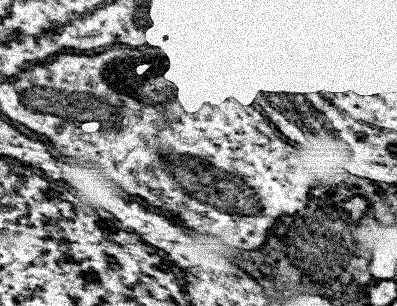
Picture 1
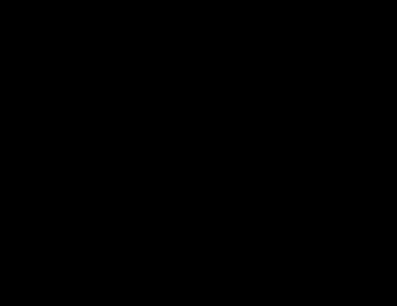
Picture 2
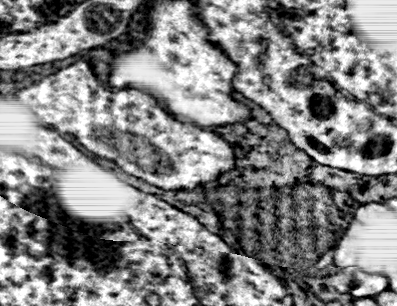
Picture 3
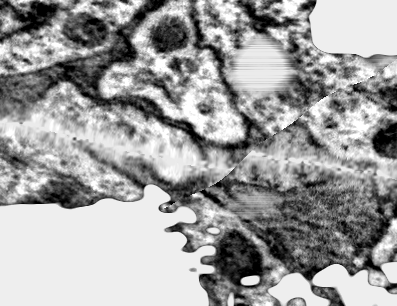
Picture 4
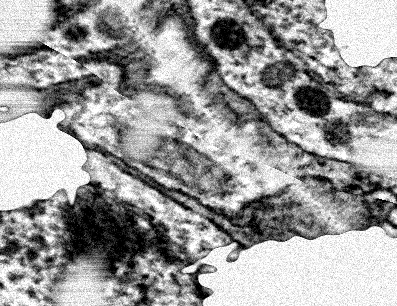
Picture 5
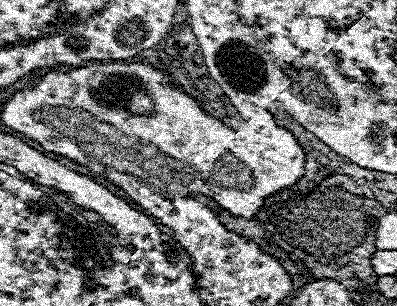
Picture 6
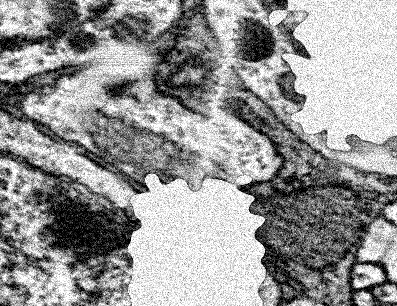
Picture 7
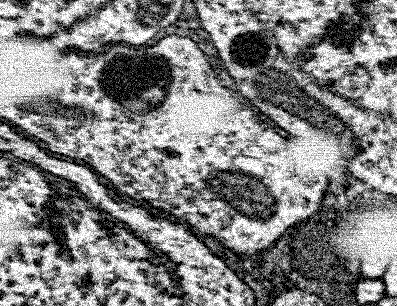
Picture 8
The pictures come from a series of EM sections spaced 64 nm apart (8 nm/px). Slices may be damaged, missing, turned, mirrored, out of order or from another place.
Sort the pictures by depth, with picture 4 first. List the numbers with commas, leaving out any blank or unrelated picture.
4, 3, 5, 7, 6, 1, 8

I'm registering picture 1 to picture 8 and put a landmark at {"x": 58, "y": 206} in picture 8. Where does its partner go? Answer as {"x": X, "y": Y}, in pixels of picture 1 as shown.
{"x": 60, "y": 213}

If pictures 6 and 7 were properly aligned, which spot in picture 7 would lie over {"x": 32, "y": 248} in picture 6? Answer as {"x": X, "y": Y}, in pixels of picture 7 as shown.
{"x": 44, "y": 238}

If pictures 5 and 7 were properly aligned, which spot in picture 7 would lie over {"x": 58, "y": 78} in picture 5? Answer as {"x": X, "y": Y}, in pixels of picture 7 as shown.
{"x": 35, "y": 72}

